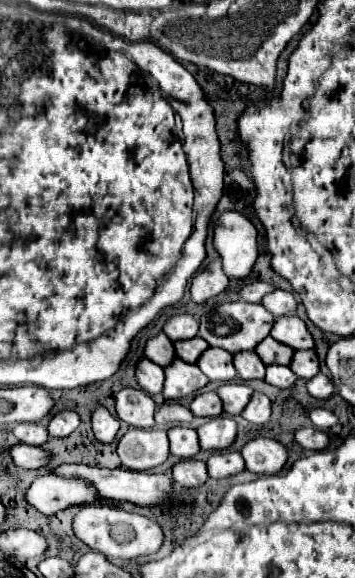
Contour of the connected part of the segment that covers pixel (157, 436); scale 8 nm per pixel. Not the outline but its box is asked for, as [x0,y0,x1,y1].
[118,429,170,471]

